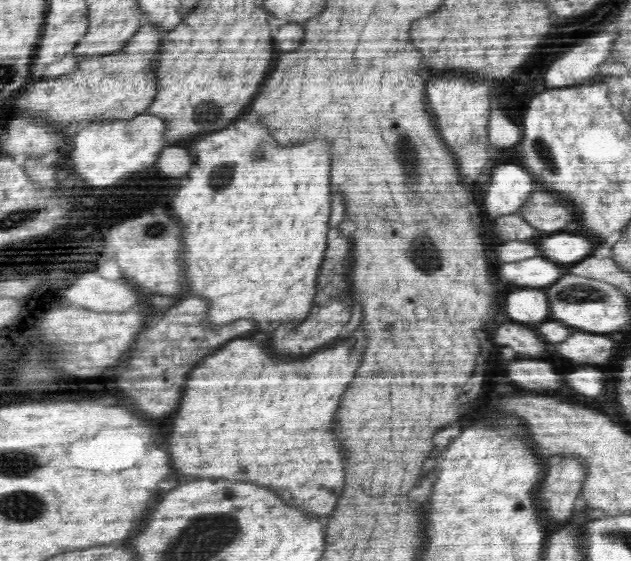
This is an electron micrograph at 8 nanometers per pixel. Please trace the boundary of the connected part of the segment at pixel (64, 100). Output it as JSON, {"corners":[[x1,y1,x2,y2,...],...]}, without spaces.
{"corners":[[143,23,120,51,82,59,71,73,34,81,16,101,16,107,32,112,37,119,46,118,56,126,70,127,71,131,96,119,136,117,156,97,154,57,167,32,152,23]]}

